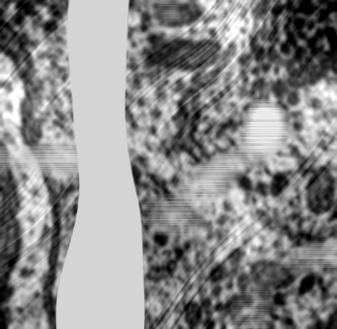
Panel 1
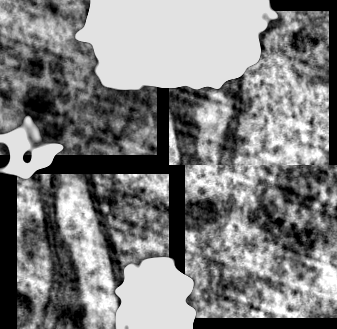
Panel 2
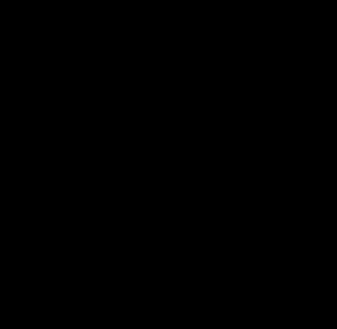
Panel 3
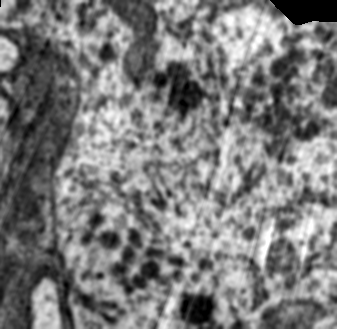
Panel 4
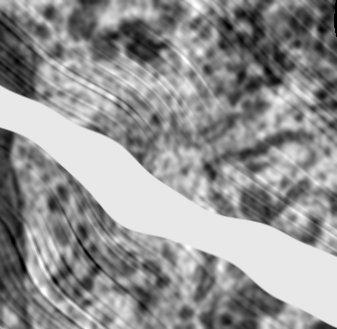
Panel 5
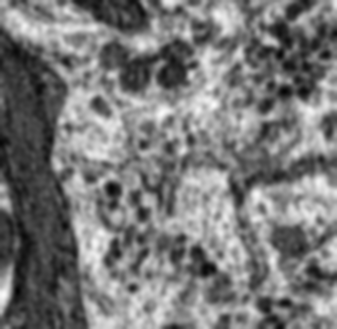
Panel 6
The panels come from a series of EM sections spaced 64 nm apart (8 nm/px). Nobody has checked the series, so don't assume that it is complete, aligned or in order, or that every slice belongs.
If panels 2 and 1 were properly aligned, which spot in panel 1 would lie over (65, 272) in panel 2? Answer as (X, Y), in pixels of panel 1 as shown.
(7, 254)

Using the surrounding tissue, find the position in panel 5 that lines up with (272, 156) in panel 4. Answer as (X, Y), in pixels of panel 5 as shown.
(236, 104)

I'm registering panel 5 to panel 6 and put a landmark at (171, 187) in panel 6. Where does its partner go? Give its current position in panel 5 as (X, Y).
(152, 156)

